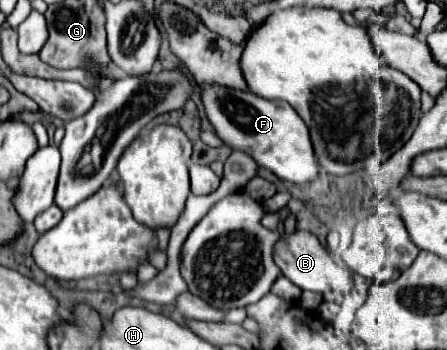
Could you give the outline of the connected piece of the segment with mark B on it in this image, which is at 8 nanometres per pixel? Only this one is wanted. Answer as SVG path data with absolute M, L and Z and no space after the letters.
M296 231L294 235L282 235L276 247L276 261L278 261L278 267L282 269L282 275L288 277L302 291L314 291L320 295L336 293L338 297L346 297L354 291L352 271L344 263L338 263L336 259L332 259L332 255L308 231Z

